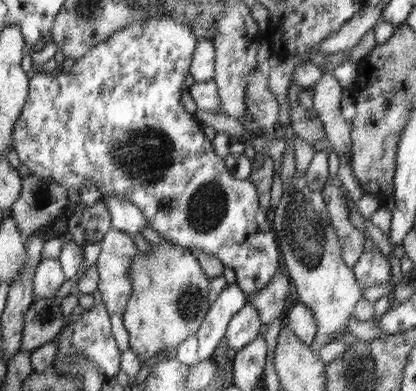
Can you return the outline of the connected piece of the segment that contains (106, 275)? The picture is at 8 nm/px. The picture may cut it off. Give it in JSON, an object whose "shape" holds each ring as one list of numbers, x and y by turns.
{"shape":[[110,229,104,235,100,241,99,250,100,256,96,263,99,274,97,289,102,295,102,303,106,306,110,317,111,334,118,349,120,349,120,353,122,353,129,349,129,331,125,329,124,313,133,291,133,285,130,284,129,278,130,264,132,264,133,258,138,256,139,250,133,241,133,237,114,229]]}

